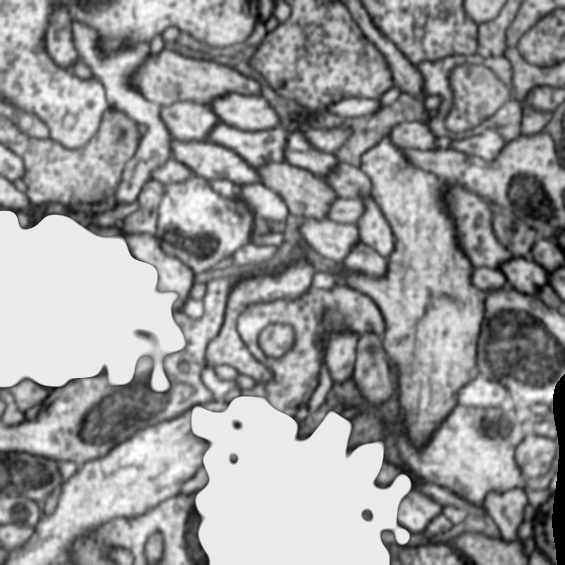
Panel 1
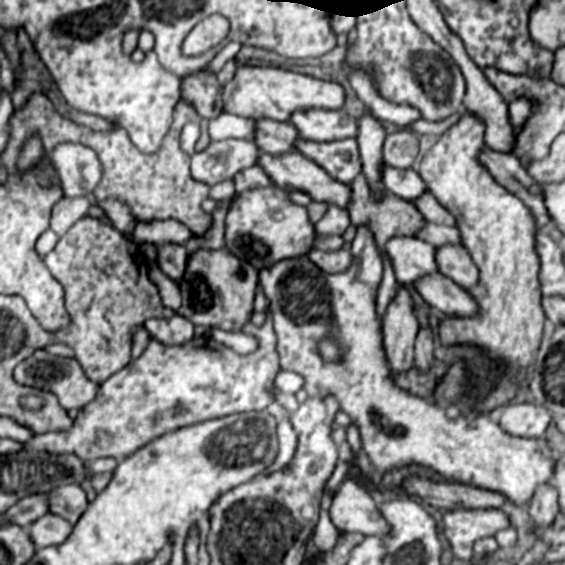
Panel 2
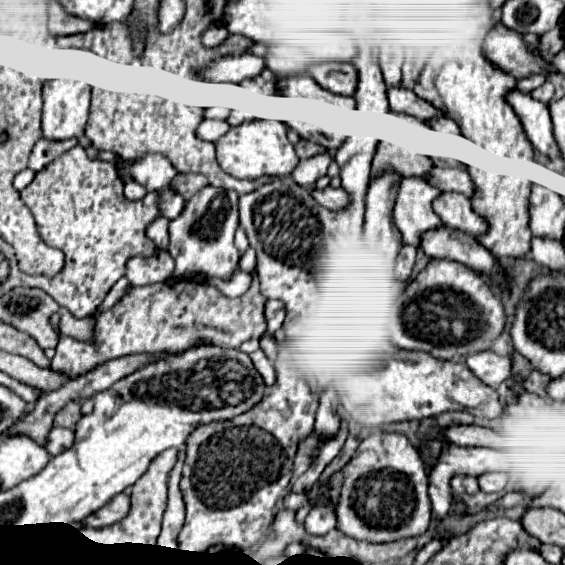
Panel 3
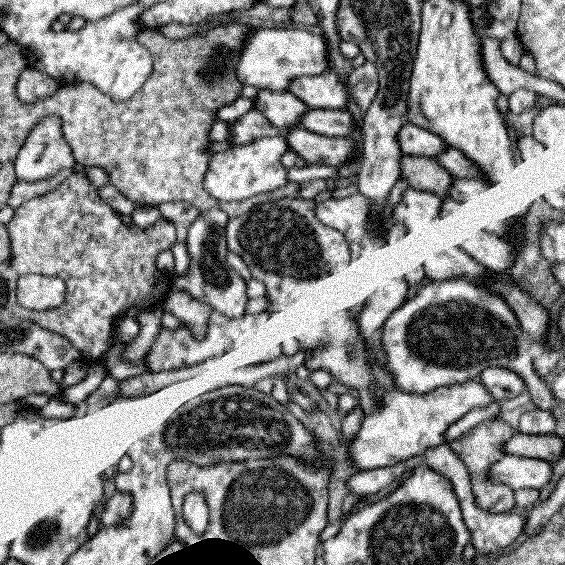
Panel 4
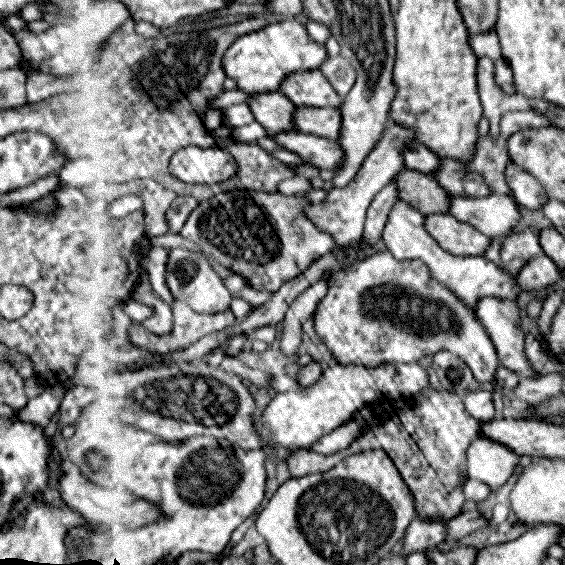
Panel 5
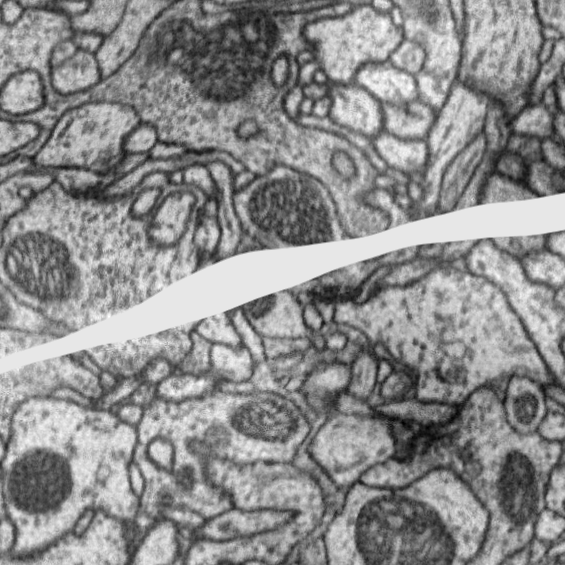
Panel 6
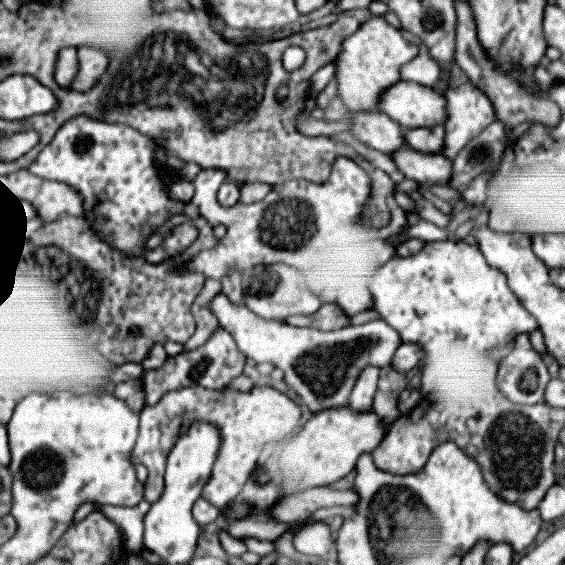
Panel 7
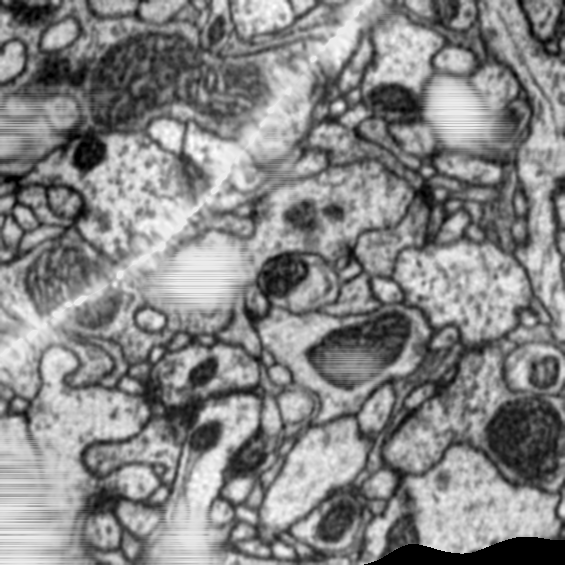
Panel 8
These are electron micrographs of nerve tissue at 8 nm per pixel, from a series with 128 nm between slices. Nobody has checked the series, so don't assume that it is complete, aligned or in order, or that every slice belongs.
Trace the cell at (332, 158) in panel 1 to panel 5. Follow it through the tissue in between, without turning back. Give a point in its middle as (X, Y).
(417, 158)

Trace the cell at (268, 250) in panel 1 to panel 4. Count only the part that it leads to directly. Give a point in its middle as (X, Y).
(386, 288)

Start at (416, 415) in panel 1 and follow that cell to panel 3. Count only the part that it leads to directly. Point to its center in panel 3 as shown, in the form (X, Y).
(471, 91)

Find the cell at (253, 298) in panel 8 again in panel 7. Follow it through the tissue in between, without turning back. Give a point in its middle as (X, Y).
(232, 286)

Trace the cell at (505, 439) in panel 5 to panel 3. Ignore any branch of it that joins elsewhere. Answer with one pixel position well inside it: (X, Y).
(457, 435)

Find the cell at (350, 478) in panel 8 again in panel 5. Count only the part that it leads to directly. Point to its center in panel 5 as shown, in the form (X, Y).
(296, 420)

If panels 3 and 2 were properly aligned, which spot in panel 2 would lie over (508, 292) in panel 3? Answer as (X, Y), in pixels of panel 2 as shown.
(529, 351)

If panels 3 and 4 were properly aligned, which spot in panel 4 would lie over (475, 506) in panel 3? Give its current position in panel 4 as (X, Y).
(504, 521)

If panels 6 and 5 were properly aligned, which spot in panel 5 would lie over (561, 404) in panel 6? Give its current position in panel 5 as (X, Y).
(493, 374)

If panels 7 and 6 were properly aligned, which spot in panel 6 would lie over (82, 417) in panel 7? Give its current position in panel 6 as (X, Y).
(82, 427)

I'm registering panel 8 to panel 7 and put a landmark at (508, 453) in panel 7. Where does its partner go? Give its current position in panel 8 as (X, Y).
(523, 445)

